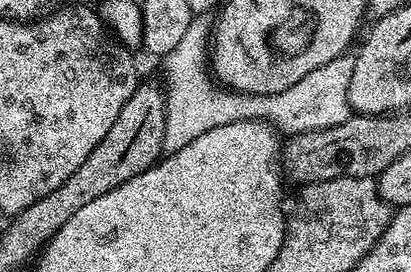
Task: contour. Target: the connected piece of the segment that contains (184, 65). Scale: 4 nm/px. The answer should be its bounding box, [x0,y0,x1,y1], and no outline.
[164,17,355,152]

